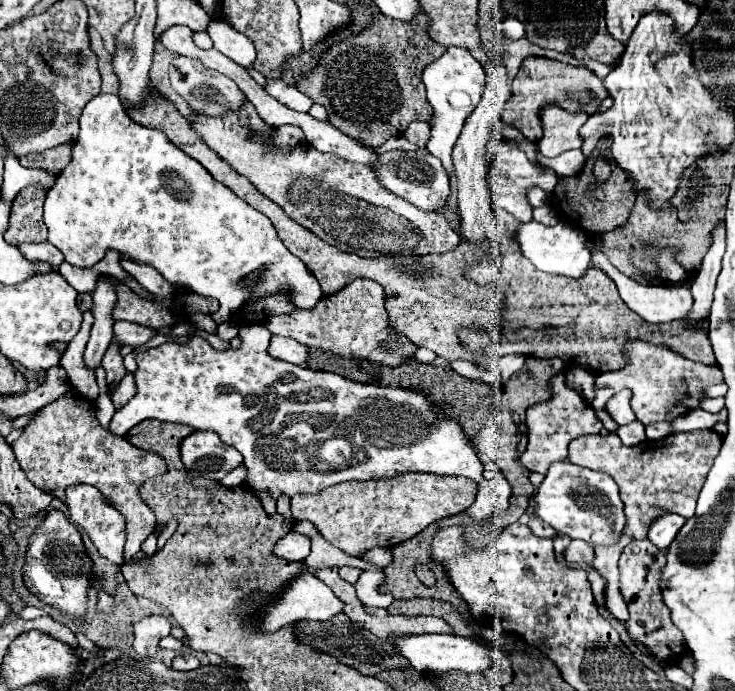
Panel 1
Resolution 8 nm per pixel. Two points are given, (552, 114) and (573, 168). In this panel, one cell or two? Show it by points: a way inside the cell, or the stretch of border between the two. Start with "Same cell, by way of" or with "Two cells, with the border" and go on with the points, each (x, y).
Two cells, with the border (536, 147), (547, 158), (554, 158), (559, 156), (559, 154), (563, 154), (563, 152), (581, 149)

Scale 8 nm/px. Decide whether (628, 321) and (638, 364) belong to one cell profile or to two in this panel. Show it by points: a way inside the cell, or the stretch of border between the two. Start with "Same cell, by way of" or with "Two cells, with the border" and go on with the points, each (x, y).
Two cells, with the border (598, 373), (609, 373), (622, 369), (627, 363), (624, 347), (630, 341), (637, 340), (656, 345), (665, 345), (672, 349), (673, 352), (693, 360)

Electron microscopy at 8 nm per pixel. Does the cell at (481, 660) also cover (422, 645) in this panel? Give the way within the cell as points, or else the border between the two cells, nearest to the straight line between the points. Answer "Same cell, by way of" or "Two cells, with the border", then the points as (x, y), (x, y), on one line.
Same cell, by way of (452, 653)

